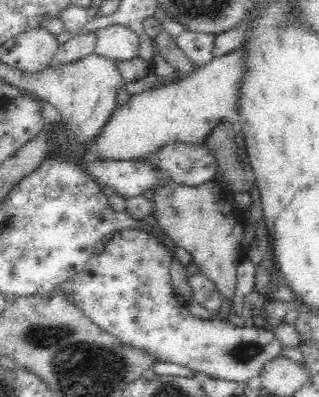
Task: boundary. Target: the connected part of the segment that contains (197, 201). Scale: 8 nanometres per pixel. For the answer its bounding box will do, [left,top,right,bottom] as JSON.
[153,179,244,299]

